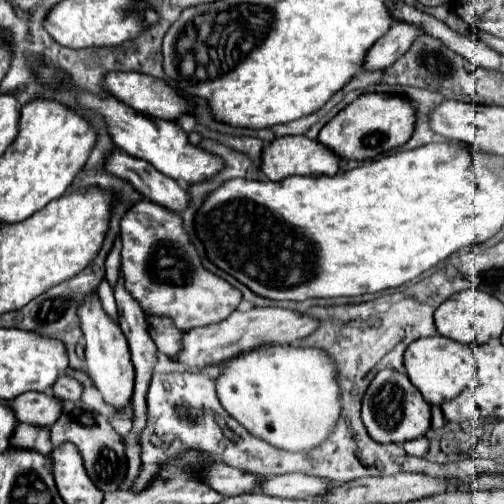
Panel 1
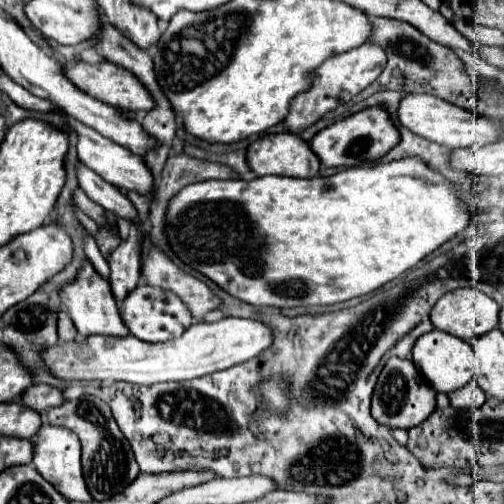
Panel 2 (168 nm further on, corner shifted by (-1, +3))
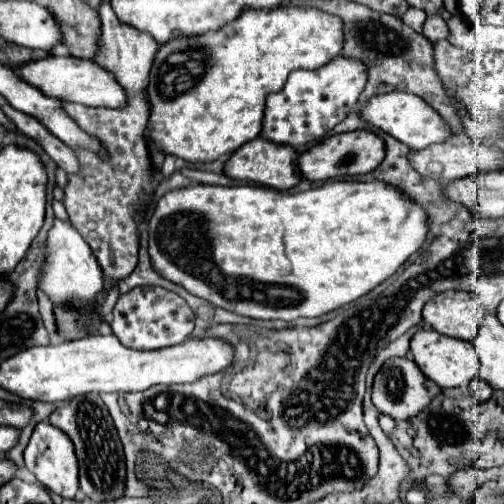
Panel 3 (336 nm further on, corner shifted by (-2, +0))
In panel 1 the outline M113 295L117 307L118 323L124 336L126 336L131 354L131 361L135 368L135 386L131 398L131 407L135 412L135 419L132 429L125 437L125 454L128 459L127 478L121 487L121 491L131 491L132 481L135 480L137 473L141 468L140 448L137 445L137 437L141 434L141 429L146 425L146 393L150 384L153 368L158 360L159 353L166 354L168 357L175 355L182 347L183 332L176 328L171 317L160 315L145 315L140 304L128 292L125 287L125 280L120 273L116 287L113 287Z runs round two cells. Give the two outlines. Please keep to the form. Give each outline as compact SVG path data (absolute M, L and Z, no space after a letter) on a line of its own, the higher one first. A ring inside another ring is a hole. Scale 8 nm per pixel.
M120 273L116 287L113 287L113 295L117 307L118 323L122 333L126 336L130 349L131 361L135 368L135 386L130 405L133 407L133 412L135 412L135 419L132 429L128 436L125 437L124 444L125 454L128 459L128 471L127 478L123 483L123 487L120 489L121 491L131 491L132 481L135 480L136 475L141 468L140 448L137 445L137 437L139 437L141 429L146 425L146 393L148 392L148 385L150 384L153 368L155 368L154 365L158 360L159 351L156 349L156 346L149 335L147 323L145 323L145 313L137 300L132 296L132 293L128 292L127 287L125 287L125 280L122 273Z
M145 315L145 323L147 323L151 340L153 340L159 353L169 357L180 351L183 332L176 328L171 317Z

